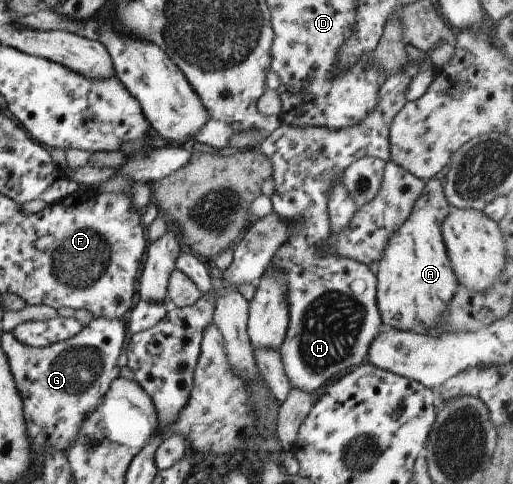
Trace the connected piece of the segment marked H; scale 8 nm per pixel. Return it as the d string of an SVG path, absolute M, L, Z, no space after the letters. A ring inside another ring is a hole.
M405 44L409 65L405 65L397 75L391 76L379 88L379 101L377 107L357 125L347 129L327 129L327 127L291 127L287 123L279 124L279 127L264 139L257 150L267 154L267 159L273 165L272 180L275 191L271 198L273 211L285 219L289 225L293 225L293 231L287 237L287 243L283 243L270 265L275 269L285 271L285 283L287 283L287 303L289 303L289 325L285 339L279 349L283 367L289 381L301 391L320 393L325 385L331 380L345 374L350 369L366 362L367 353L379 331L383 329L383 321L379 315L376 298L376 276L369 270L369 266L341 257L337 253L325 253L317 251L317 243L323 245L329 239L330 219L327 211L329 193L335 185L335 181L343 175L343 172L355 160L365 156L382 159L384 162L391 160L389 151L389 129L395 115L407 105L405 93L411 85L411 79L421 71L419 61L428 56L419 51L417 47Z

